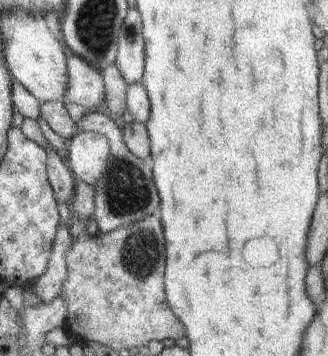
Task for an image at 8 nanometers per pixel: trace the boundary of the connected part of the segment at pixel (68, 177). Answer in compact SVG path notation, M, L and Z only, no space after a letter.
M46 150L47 160L47 177L51 187L53 188L57 204L67 204L70 208L70 200L72 200L75 191L76 180L70 168L62 160L62 156L57 153Z

